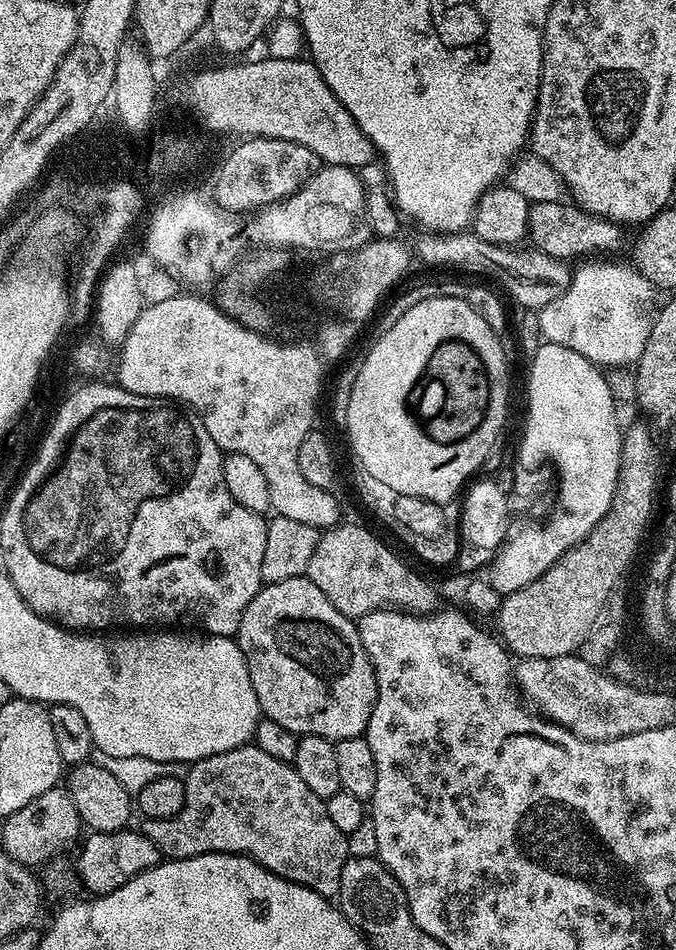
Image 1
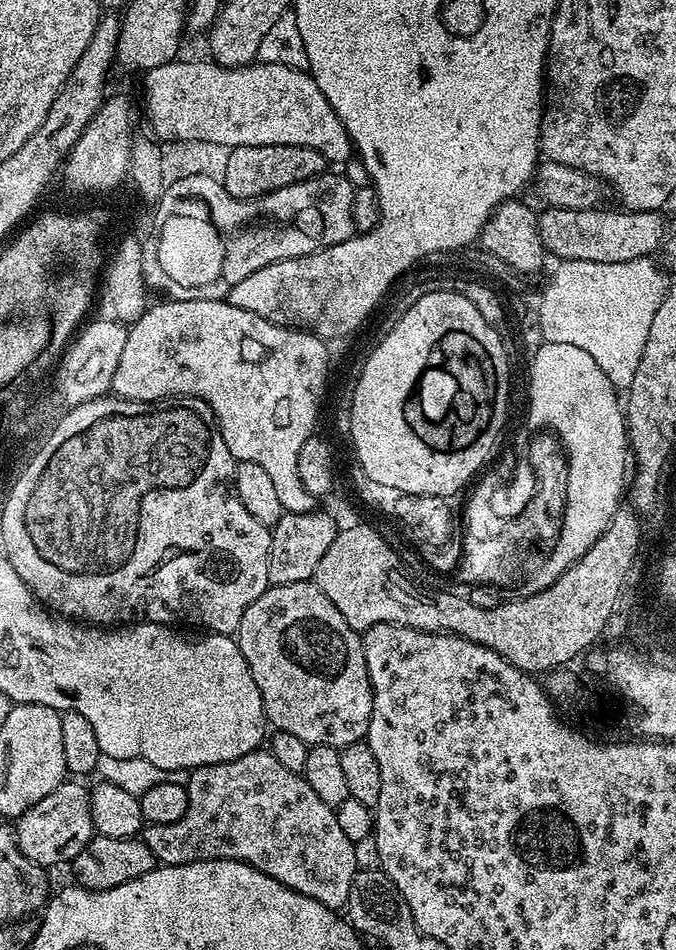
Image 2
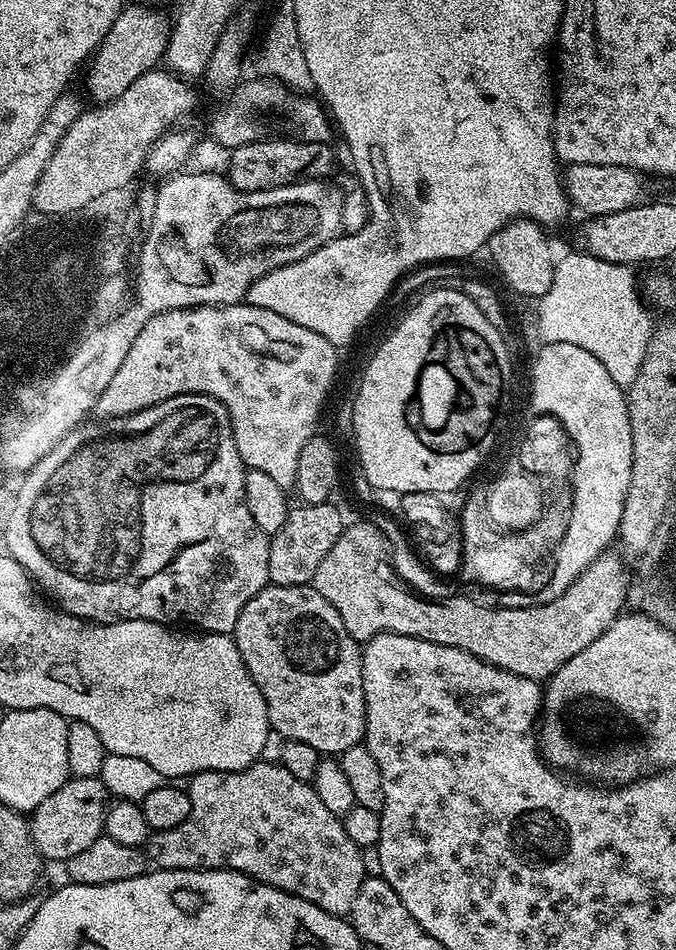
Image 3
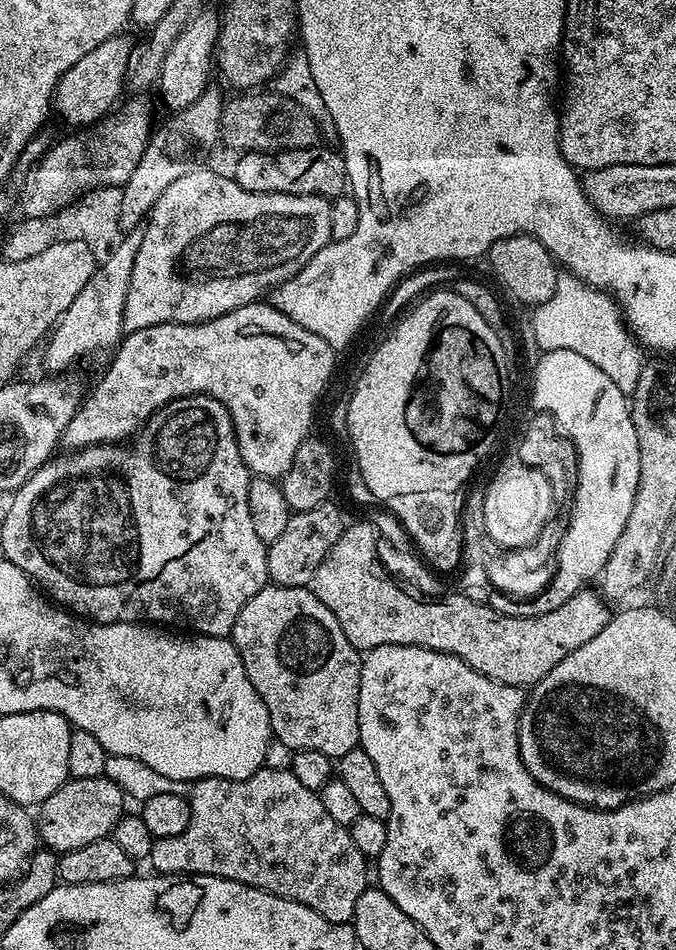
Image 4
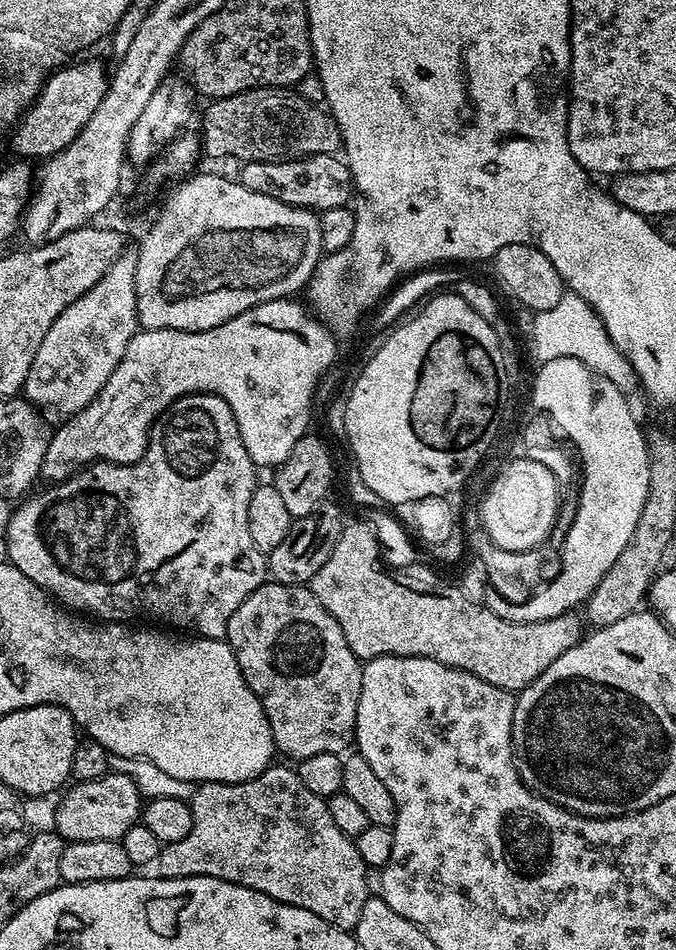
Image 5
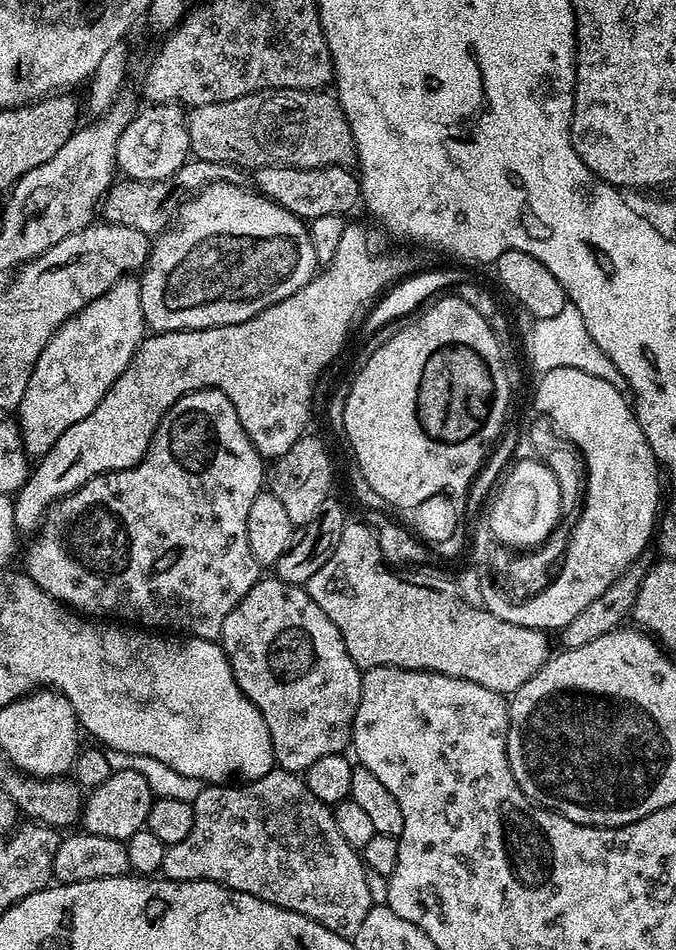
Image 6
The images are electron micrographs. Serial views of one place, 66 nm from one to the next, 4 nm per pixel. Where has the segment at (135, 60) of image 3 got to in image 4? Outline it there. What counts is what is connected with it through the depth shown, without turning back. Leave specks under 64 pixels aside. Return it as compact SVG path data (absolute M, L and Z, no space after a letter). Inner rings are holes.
M117 34L102 42L102 46L94 46L94 50L86 54L86 58L78 58L78 62L74 62L74 66L66 70L66 74L62 74L62 78L56 83L55 111L60 111L60 116L66 123L84 124L80 126L91 126L97 120L104 119L125 95L124 84L126 88L133 59L134 46L132 48L132 40L128 34Z

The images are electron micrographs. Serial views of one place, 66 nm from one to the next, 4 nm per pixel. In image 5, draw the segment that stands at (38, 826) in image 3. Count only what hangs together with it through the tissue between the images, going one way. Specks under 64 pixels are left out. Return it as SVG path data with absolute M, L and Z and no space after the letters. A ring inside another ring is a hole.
M109 771L101 780L81 780L73 783L60 798L54 830L65 842L123 841L126 830L137 824L142 816L142 797L138 786L134 778L121 772Z

